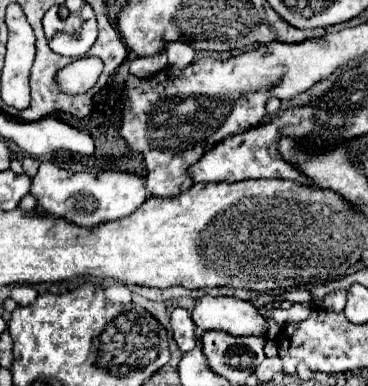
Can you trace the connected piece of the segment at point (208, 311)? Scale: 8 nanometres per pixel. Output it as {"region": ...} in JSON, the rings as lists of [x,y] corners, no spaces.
{"region":[[[204,296],[192,310],[194,324],[206,330],[222,330],[230,336],[266,336],[268,318],[252,302],[240,298]]]}

